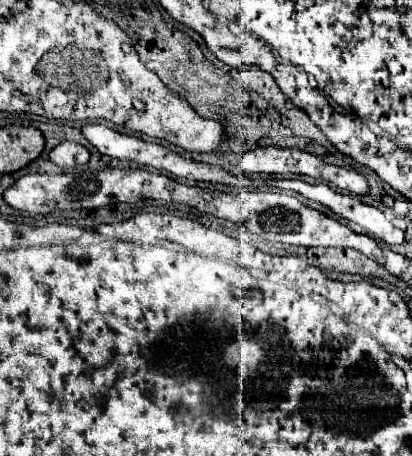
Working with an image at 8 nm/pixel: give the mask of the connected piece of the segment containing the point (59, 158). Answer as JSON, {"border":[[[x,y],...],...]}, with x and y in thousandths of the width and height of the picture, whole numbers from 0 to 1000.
{"border":[[[155,309],[121,331],[121,353],[146,366],[160,366],[160,371],[184,366],[184,362],[204,362],[214,353],[214,344],[218,344],[214,327],[204,318],[175,314],[175,309]]]}

